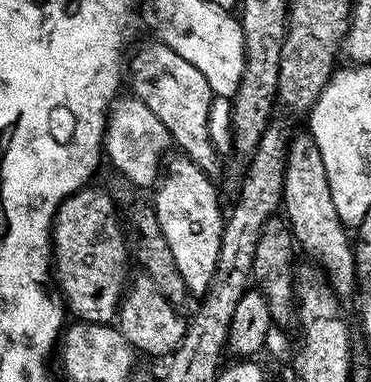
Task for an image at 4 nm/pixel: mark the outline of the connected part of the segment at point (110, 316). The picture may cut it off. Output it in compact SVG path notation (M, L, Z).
M91 188L78 189L72 197L66 197L55 212L55 224L51 227L53 277L57 285L59 281L58 292L66 308L70 312L72 309L80 322L110 325L116 320L129 281L129 244L124 226L121 223L119 226L115 218L114 199Z

